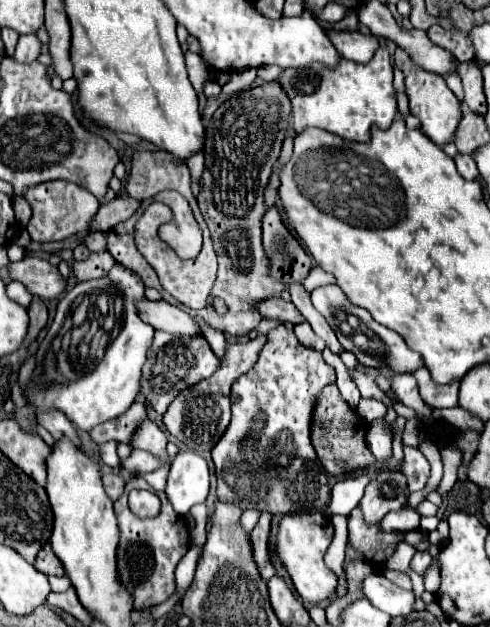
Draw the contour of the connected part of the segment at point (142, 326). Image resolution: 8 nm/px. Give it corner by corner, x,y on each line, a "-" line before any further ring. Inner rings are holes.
123,265
113,267
107,277
77,283
71,291
63,295
63,299
57,305
53,327
49,327
47,337
41,341
37,349
35,369
23,391
23,397
27,405
33,409
33,413
49,411
49,409
63,411
67,419
75,423
77,429
89,433
95,425
115,419
129,409
129,405
139,395
141,367
147,359
147,349
151,347
151,341
153,341
153,327
137,319
137,309
135,309
137,299
143,299
143,281
135,271
-
95,339
111,339
105,351
101,351
99,359
95,359
-
69,371
89,371
89,373
69,383

